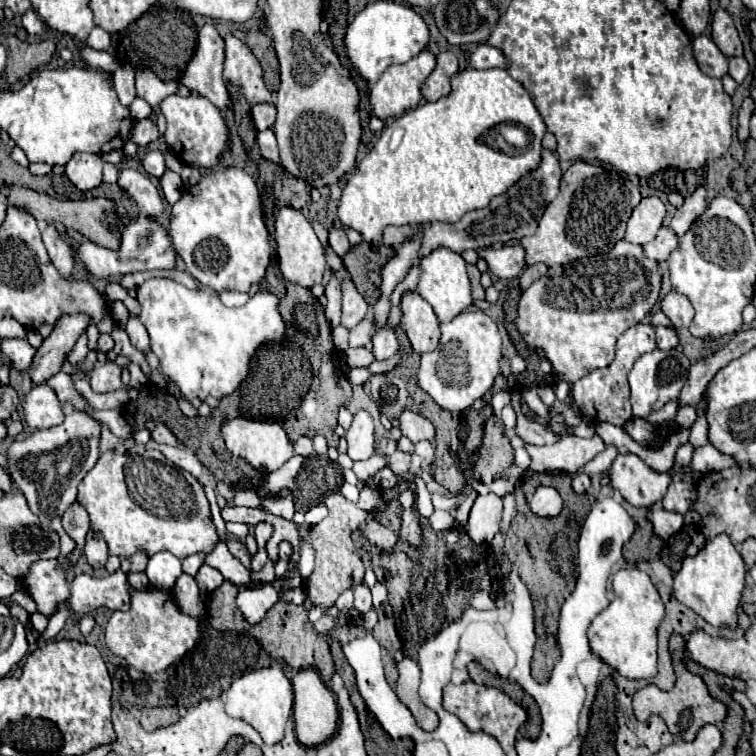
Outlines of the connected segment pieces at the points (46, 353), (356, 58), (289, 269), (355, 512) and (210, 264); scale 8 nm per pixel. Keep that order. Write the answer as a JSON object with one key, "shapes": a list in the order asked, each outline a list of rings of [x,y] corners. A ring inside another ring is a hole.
{"shapes":[[[[78,313],[78,315],[64,315],[58,325],[54,327],[52,335],[44,339],[40,349],[34,355],[34,361],[28,369],[28,377],[32,379],[34,385],[46,383],[52,375],[56,375],[66,359],[66,355],[72,351],[78,335],[86,331],[88,327],[88,317]]],[[[376,1],[366,5],[346,29],[344,37],[346,53],[354,69],[368,81],[380,79],[384,69],[392,63],[406,63],[416,57],[428,45],[428,27],[424,19],[410,7],[398,5],[394,1]]],[[[282,207],[276,217],[276,243],[278,243],[278,263],[282,269],[282,275],[300,285],[300,287],[312,287],[316,283],[322,283],[322,275],[326,271],[326,257],[324,247],[318,241],[310,221],[302,215],[302,211],[294,207]]],[[[340,493],[328,495],[322,503],[328,509],[328,517],[324,521],[320,521],[314,529],[310,529],[310,541],[316,549],[316,569],[310,575],[310,579],[306,581],[306,587],[308,587],[310,601],[314,605],[332,607],[342,591],[350,589],[352,585],[362,583],[365,568],[354,553],[354,543],[352,543],[350,535],[356,529],[356,523],[360,523],[364,519],[362,513],[366,513],[366,511],[362,511],[356,503],[344,499]]],[[[240,167],[208,169],[200,175],[196,185],[188,185],[182,193],[182,199],[172,205],[168,235],[176,247],[176,253],[182,257],[188,273],[202,285],[222,293],[222,291],[242,291],[246,293],[252,283],[260,283],[270,263],[270,237],[262,217],[260,193],[254,179]]]]}

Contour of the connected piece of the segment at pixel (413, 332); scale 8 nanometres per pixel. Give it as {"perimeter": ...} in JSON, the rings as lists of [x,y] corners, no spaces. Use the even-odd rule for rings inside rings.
{"perimeter":[[[406,291],[402,295],[402,325],[416,353],[436,349],[440,341],[440,325],[430,303],[420,297],[418,291]]]}

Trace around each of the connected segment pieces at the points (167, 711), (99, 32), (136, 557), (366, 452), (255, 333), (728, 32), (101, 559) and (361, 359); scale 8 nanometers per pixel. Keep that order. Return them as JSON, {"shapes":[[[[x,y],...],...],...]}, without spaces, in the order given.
{"shapes":[[[[144,707],[140,709],[140,723],[146,731],[168,727],[178,721],[178,709],[176,707]]],[[[94,27],[92,33],[90,33],[90,37],[88,37],[88,45],[92,45],[92,49],[104,51],[110,45],[110,35],[102,27]]],[[[144,551],[140,553],[134,553],[126,559],[122,559],[122,571],[128,573],[128,571],[144,571],[146,569],[146,563],[148,563],[148,555]]],[[[360,409],[354,415],[354,421],[350,425],[350,429],[346,431],[346,439],[348,439],[348,455],[354,461],[362,461],[374,455],[374,421],[372,415],[366,409]]],[[[148,279],[138,287],[138,303],[142,305],[140,321],[150,335],[150,347],[160,359],[162,375],[178,385],[186,399],[206,399],[208,395],[220,399],[238,389],[240,381],[248,375],[252,353],[264,341],[276,341],[276,337],[284,337],[284,321],[276,309],[278,297],[272,293],[258,291],[258,295],[250,297],[242,307],[226,307],[216,293],[208,289],[186,289],[184,285],[172,279]]],[[[716,9],[712,19],[712,41],[726,57],[743,55],[743,45],[740,43],[738,31],[734,27],[732,17],[724,9]]],[[[102,537],[88,539],[88,543],[84,547],[84,555],[86,555],[88,563],[94,569],[102,569],[106,565],[106,559],[108,559],[108,545],[106,545],[106,541]]],[[[366,347],[358,349],[346,349],[346,361],[350,367],[368,367],[374,361],[374,355]]]]}

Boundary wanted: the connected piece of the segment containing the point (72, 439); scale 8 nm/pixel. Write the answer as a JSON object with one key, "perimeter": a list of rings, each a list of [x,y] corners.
{"perimeter":[[[70,411],[60,425],[38,429],[22,441],[14,441],[6,453],[6,473],[26,497],[32,513],[36,513],[44,525],[52,527],[62,537],[64,555],[72,553],[76,543],[64,533],[60,521],[64,511],[76,501],[78,483],[98,461],[98,439],[100,423],[92,421],[92,417],[88,417],[86,413]]]}

